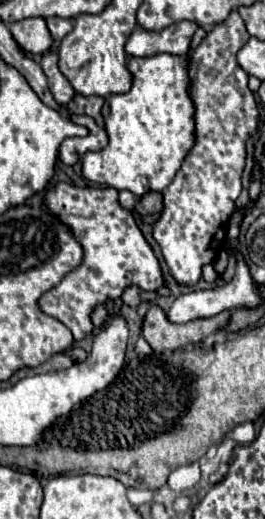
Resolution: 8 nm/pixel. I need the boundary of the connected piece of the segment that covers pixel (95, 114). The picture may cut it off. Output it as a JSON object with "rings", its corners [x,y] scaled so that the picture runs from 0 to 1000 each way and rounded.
{"rings":[[[283,181],[283,189],[253,200],[253,212],[268,220],[328,220],[343,227],[366,231],[374,243],[389,243],[389,220],[381,220],[381,208],[389,208],[389,189],[381,185],[306,185],[306,181]]]}

